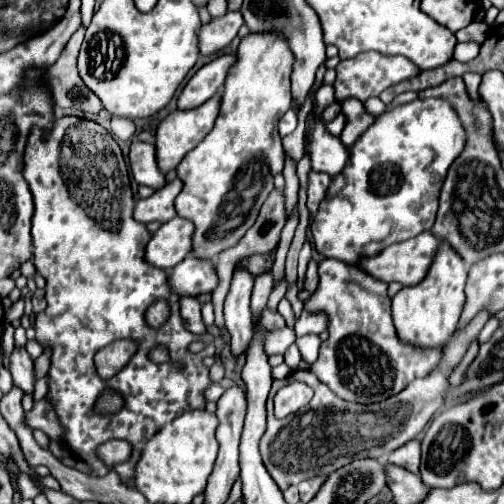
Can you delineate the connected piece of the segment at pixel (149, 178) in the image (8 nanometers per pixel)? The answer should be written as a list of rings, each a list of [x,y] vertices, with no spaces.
[[[133,140],[131,152],[129,152],[129,166],[131,166],[133,178],[137,184],[151,186],[155,190],[165,186],[165,174],[157,166],[157,156],[155,156],[153,144]]]

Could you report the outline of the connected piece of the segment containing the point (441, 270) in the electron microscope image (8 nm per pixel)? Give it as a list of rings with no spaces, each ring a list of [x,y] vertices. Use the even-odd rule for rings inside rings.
[[[441,244],[425,280],[417,286],[403,288],[393,298],[393,326],[401,344],[417,348],[443,348],[457,330],[457,322],[465,304],[465,280],[467,264],[457,258],[449,244]]]

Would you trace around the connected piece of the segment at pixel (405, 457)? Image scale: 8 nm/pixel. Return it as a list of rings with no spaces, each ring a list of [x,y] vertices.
[[[411,440],[409,444],[403,444],[395,452],[389,454],[389,462],[407,468],[413,474],[419,474],[419,458],[421,458],[421,442]]]

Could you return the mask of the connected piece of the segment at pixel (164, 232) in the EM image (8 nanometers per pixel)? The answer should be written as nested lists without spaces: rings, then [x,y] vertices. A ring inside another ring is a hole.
[[[177,216],[177,218],[173,218],[173,220],[165,222],[165,224],[153,234],[153,238],[149,240],[147,250],[145,250],[145,258],[147,258],[153,266],[157,266],[157,268],[167,268],[167,270],[175,268],[187,254],[193,252],[193,244],[191,244],[193,232],[195,232],[195,226],[193,226],[191,220],[187,220],[187,218],[179,218],[179,216]]]

